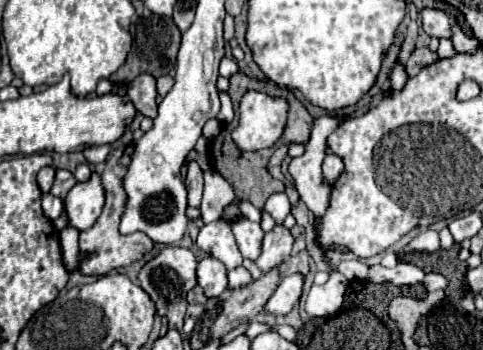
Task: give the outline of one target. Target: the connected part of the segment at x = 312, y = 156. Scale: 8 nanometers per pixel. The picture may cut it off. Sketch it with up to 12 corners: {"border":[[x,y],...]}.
{"border":[[338,117],[314,121],[306,153],[294,157],[290,175],[300,199],[322,217],[330,183],[322,175],[326,137]]}

